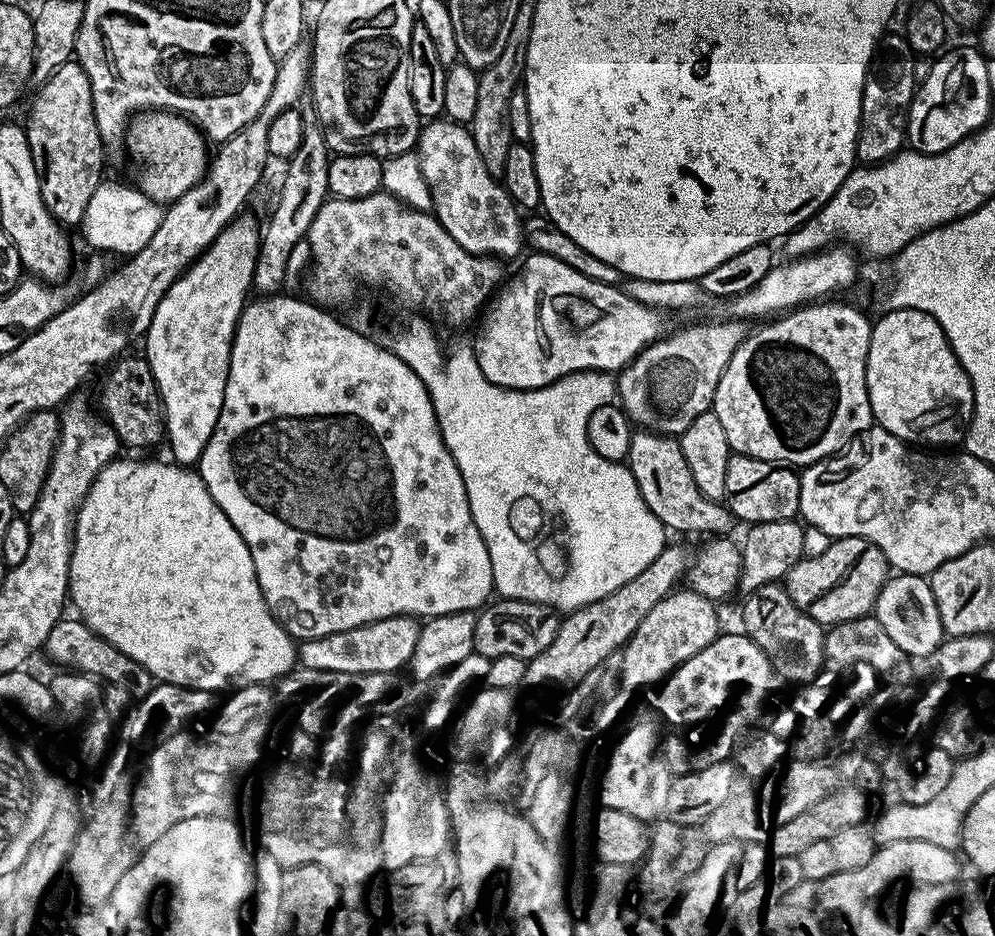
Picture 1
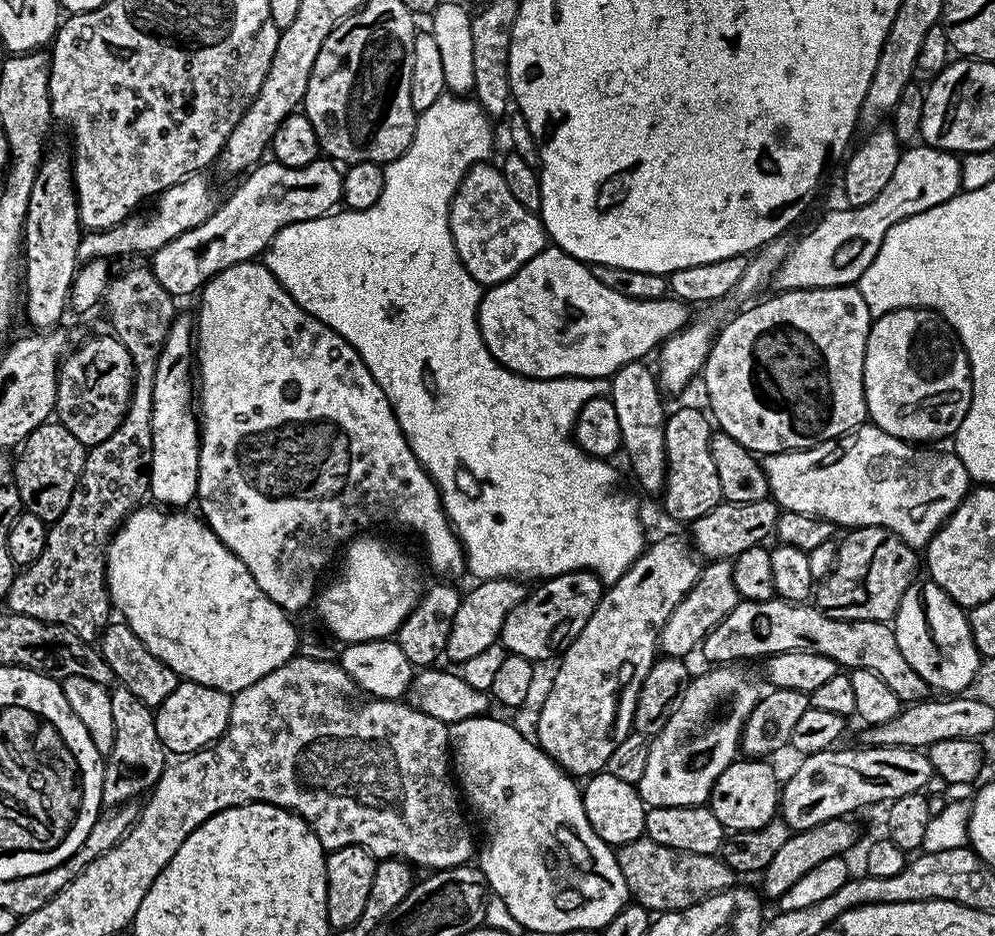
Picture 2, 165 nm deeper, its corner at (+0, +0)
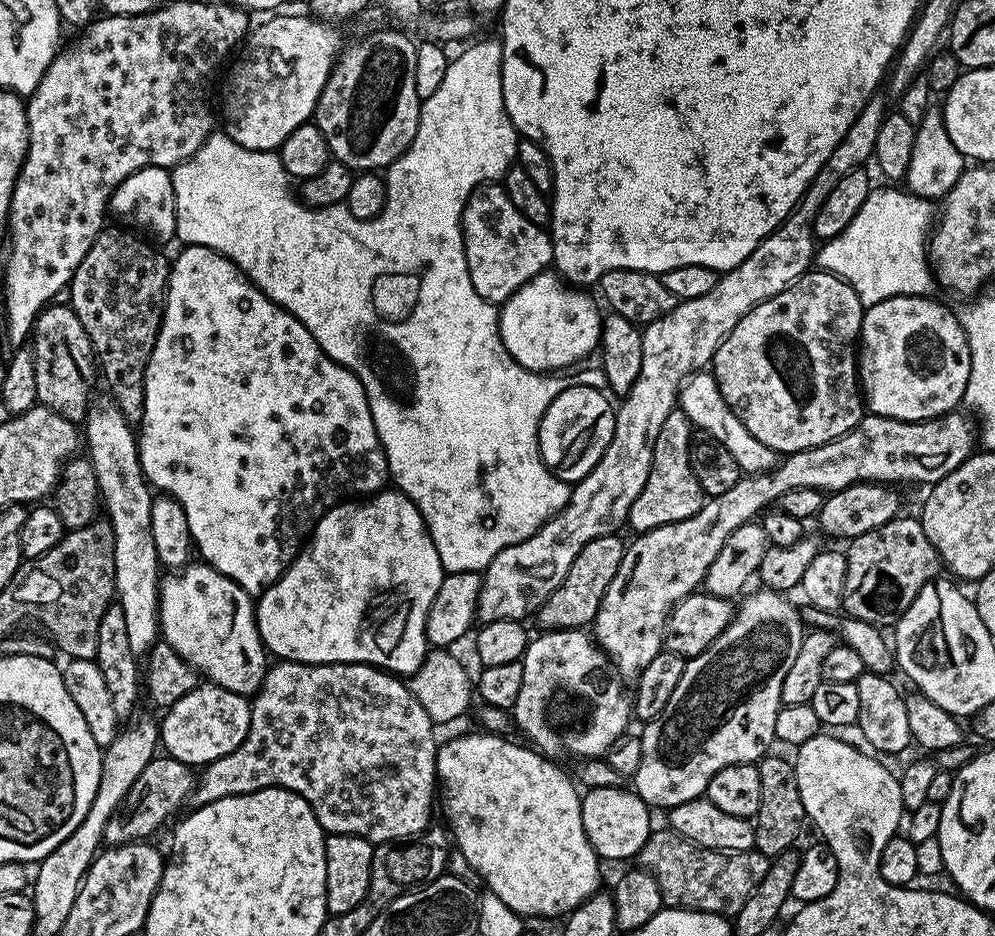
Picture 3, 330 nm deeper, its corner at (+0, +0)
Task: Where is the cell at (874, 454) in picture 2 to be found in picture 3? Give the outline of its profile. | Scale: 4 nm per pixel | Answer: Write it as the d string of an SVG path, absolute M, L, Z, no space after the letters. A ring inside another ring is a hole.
M701 370L685 379L680 389L678 406L686 414L693 429L718 438L718 442L722 442L722 446L726 446L726 450L730 450L730 455L734 457L734 462L738 462L741 473L767 472L776 467L778 453L770 446L766 446L766 442L758 442L758 438L754 438L754 434L750 434L750 430L746 430L746 426L742 426L738 414L734 414L734 410L730 410L730 406L726 406L722 394L718 390L716 377L712 375L711 371Z

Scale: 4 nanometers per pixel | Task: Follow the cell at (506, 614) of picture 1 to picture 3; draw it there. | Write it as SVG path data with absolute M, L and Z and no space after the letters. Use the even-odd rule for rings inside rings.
M613 534L594 538L594 542L586 542L582 550L578 550L578 558L570 566L566 578L546 598L540 607L538 621L540 628L555 630L557 628L583 628L587 629L598 614L598 606L602 606L602 598L606 598L606 590L610 590L610 582L614 582L614 574L618 574L618 566L622 566L622 558L626 547L625 541L620 541L619 535Z

